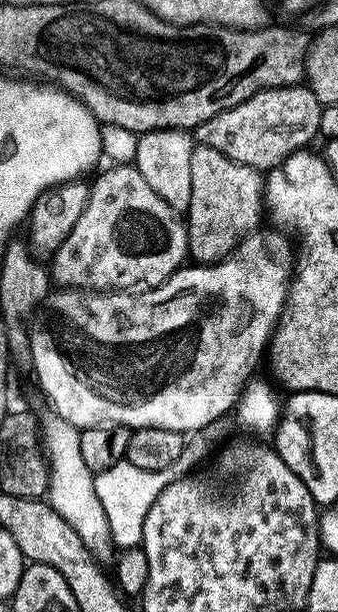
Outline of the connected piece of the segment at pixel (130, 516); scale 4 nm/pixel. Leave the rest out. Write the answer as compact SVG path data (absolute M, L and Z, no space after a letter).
M221 416L215 421L211 421L209 425L188 432L185 437L183 455L167 469L145 470L121 460L114 465L113 470L101 471L94 476L96 496L99 497L100 504L103 505L103 513L107 513L109 536L113 538L114 544L118 548L124 549L140 544L143 521L147 517L147 509L154 503L155 497L167 485L182 479L185 475L192 474L201 465L199 463L208 455L212 441L224 435L227 429L225 422L227 422L226 418Z

